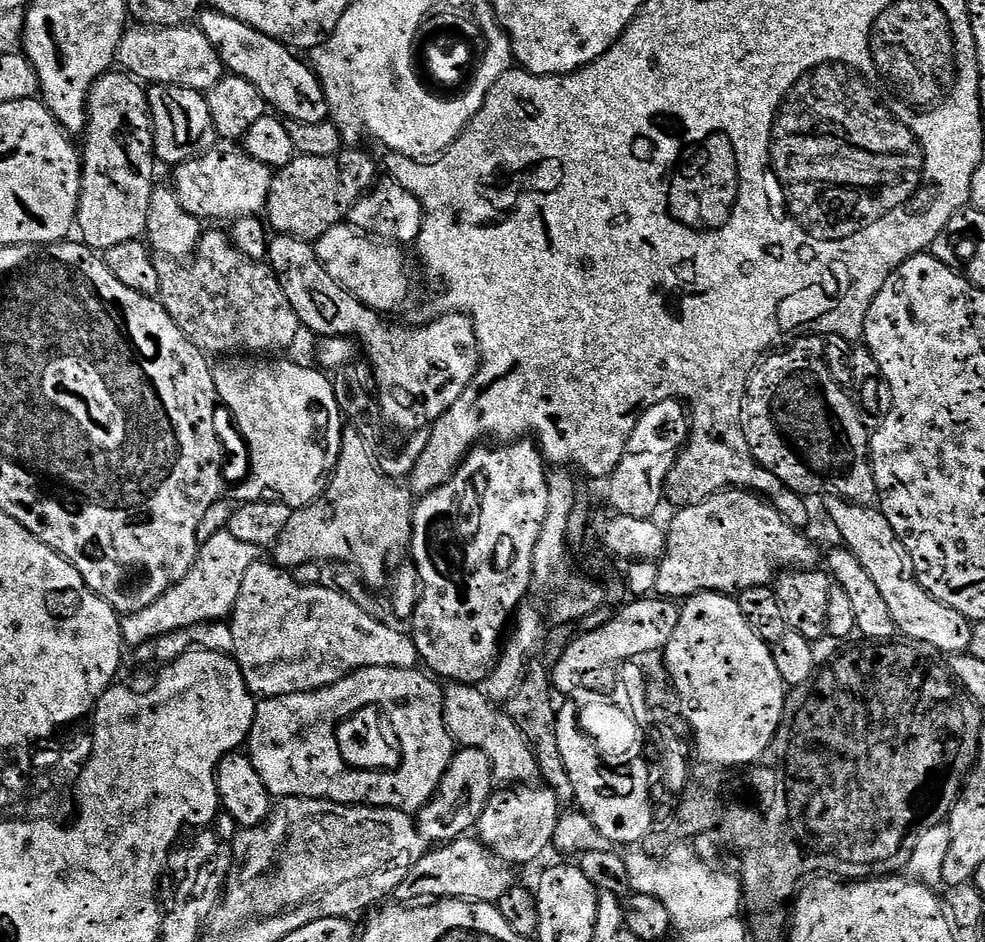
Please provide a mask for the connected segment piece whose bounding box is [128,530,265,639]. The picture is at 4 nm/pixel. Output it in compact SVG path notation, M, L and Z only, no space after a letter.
M228 530L215 531L206 548L208 552L201 553L197 567L191 571L182 583L168 589L156 603L150 607L128 615L133 626L138 626L145 632L145 637L156 639L160 636L165 636L168 633L178 632L181 629L188 629L190 626L209 623L221 623L227 621L236 611L238 598L241 596L242 584L245 582L246 574L255 564L263 561L265 549L261 546L256 546L242 542L234 537Z

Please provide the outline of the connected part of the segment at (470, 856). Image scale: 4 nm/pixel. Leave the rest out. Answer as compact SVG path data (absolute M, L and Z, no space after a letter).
M454 839L445 843L432 860L432 876L428 876L421 886L420 892L428 902L445 900L470 900L474 904L499 905L504 896L512 891L513 869L490 851L479 839Z

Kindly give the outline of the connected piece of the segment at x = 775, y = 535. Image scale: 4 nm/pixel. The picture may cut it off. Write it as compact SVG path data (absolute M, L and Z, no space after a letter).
M727 490L697 508L681 508L675 513L672 532L666 536L666 551L659 561L656 591L664 598L691 598L700 592L739 594L751 588L771 585L785 570L812 570L817 567L820 552L807 540L803 531L797 531L784 520L774 505L755 492Z

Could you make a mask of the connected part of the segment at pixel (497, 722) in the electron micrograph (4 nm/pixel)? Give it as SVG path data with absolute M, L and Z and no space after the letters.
M449 683L444 688L444 714L447 718L448 729L454 740L464 748L480 749L488 754L493 762L497 779L505 780L508 786L532 786L541 777L540 763L536 758L536 751L526 737L525 732L515 722L511 713L498 710L494 703L479 687L468 684Z

